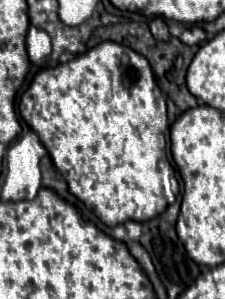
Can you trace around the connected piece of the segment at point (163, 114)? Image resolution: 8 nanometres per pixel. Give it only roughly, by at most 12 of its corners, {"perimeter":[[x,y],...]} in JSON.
{"perimeter":[[104,41],[18,109],[108,227],[176,201],[148,59]]}

